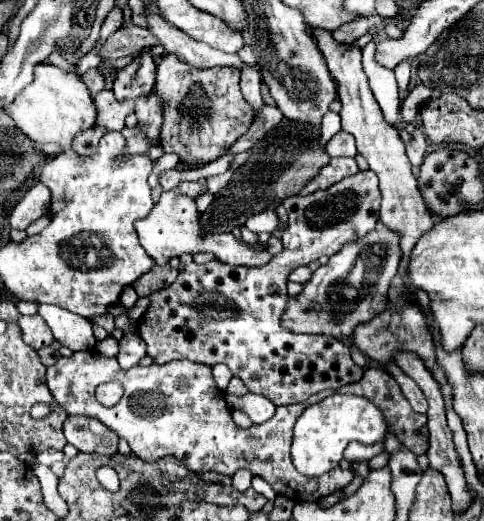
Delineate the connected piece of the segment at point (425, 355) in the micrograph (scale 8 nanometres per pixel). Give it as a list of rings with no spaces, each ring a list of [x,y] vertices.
[[[400,275],[394,277],[392,281],[392,289],[390,289],[390,303],[384,311],[384,315],[376,315],[372,321],[360,325],[360,329],[356,329],[356,333],[352,335],[352,343],[364,353],[368,355],[370,359],[386,365],[390,361],[394,361],[394,355],[398,351],[410,351],[414,355],[418,355],[426,369],[432,373],[432,377],[436,379],[436,383],[440,385],[440,391],[442,391],[442,397],[446,401],[446,407],[452,407],[452,385],[448,383],[446,379],[446,373],[444,369],[438,365],[436,361],[436,349],[434,349],[434,341],[432,341],[432,335],[428,333],[426,329],[426,321],[424,321],[424,315],[418,311],[416,305],[412,303],[406,303],[400,299],[400,293],[402,293],[402,279]]]

